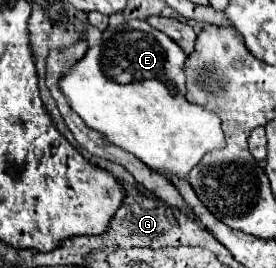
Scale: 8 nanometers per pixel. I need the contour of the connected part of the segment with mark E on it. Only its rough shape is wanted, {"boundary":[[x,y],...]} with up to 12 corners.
{"boundary":[[142,19],[60,77],[72,109],[162,175],[224,147],[186,53]]}

